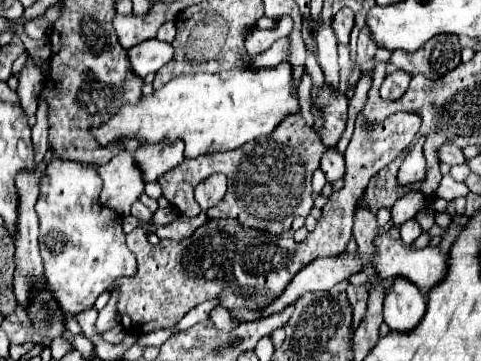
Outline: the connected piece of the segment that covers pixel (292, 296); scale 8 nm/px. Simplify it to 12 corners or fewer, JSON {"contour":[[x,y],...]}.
{"contour":[[359,254],[313,260],[263,310],[233,310],[241,320],[281,312],[305,292],[331,290],[361,270]]}

